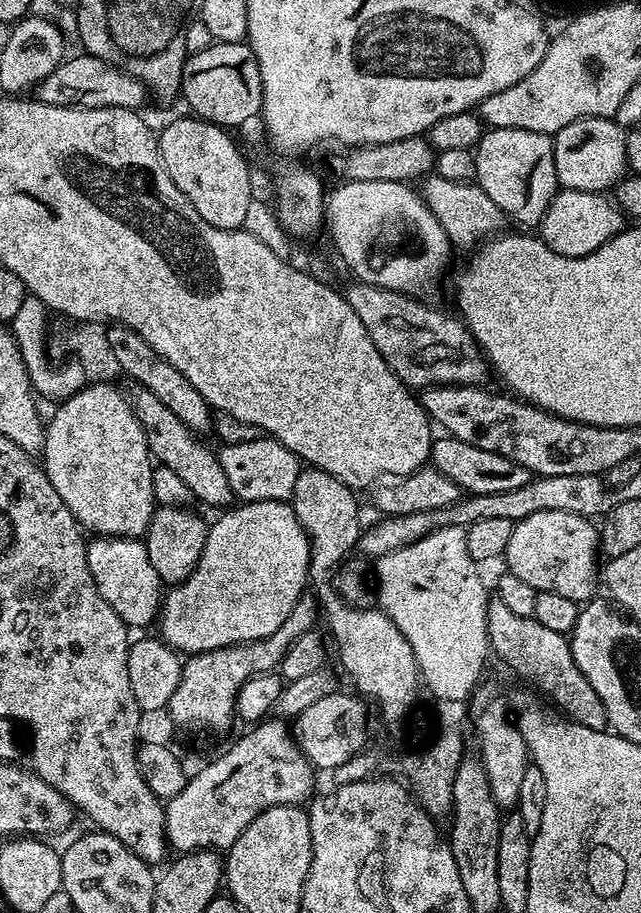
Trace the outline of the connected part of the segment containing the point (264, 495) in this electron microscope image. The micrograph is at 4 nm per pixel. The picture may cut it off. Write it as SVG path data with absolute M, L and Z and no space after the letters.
M260 439L264 440L240 440L237 444L219 449L222 474L226 474L226 482L230 482L232 495L240 502L291 501L294 482L298 482L298 474L302 471L302 462L277 440Z

